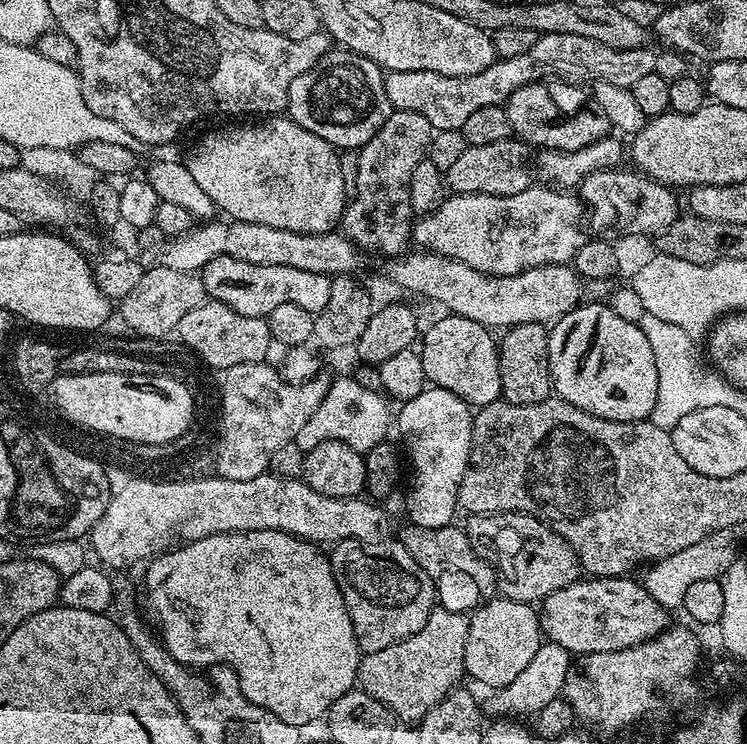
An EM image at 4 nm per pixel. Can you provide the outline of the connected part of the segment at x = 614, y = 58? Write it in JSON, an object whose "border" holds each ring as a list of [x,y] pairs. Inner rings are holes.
{"border":[[[545,32],[537,35],[534,46],[518,58],[497,59],[478,74],[469,76],[447,76],[434,74],[430,70],[406,70],[388,72],[384,77],[383,99],[392,103],[393,109],[402,112],[417,112],[430,122],[436,132],[460,130],[470,114],[484,106],[503,105],[518,90],[527,84],[535,85],[536,80],[559,78],[567,82],[614,82],[614,86],[632,88],[646,74],[654,72],[656,52],[651,47],[634,50],[618,50],[602,46],[579,34],[554,34]]]}

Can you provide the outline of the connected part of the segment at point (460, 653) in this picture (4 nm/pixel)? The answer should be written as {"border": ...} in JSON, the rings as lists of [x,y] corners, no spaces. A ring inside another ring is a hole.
{"border":[[[433,607],[426,626],[422,626],[418,634],[394,646],[386,646],[386,650],[361,655],[356,675],[359,691],[385,704],[397,721],[418,722],[463,681],[460,679],[465,679],[468,622],[469,617],[463,612]]]}

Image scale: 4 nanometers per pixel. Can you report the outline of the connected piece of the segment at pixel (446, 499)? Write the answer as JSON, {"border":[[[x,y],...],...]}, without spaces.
{"border":[[[435,386],[425,387],[417,398],[405,401],[399,407],[396,430],[399,430],[406,444],[414,470],[406,494],[406,512],[415,527],[438,529],[451,525],[454,510],[459,505],[458,490],[469,464],[473,415],[464,400]]]}

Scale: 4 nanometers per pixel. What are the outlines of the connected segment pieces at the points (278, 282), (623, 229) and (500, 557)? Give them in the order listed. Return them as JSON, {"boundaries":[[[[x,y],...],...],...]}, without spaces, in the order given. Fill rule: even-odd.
{"boundaries":[[[[219,256],[214,258],[202,270],[205,293],[211,299],[222,302],[238,314],[266,318],[276,306],[282,303],[293,303],[302,306],[303,310],[313,314],[320,313],[330,299],[330,288],[333,277],[322,274],[310,274],[310,270],[294,270],[294,266],[254,266],[250,262],[242,262],[238,258]]],[[[605,170],[595,172],[578,186],[578,196],[586,209],[586,220],[597,228],[597,233],[617,232],[620,236],[649,236],[665,232],[680,219],[682,200],[669,185],[651,180],[639,170]],[[681,208],[681,209],[680,209]],[[589,220],[589,221],[588,221]]],[[[493,512],[490,516],[472,514],[467,519],[470,546],[474,546],[474,554],[478,554],[478,558],[495,568],[501,597],[535,605],[554,590],[581,579],[578,554],[574,554],[570,542],[566,542],[566,538],[558,535],[549,524],[535,520],[525,512]]]]}

